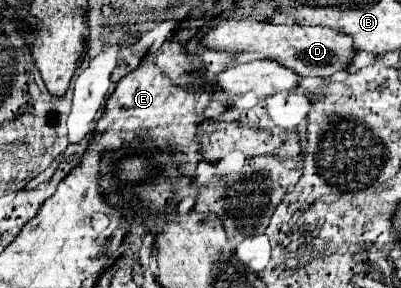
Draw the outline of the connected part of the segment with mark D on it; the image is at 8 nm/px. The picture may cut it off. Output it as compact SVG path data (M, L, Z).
M221 20L211 28L199 44L207 50L229 52L229 54L261 54L267 60L275 60L285 68L291 68L299 76L331 76L337 70L345 70L353 52L349 36L339 34L323 26L275 26L271 22L253 20Z

